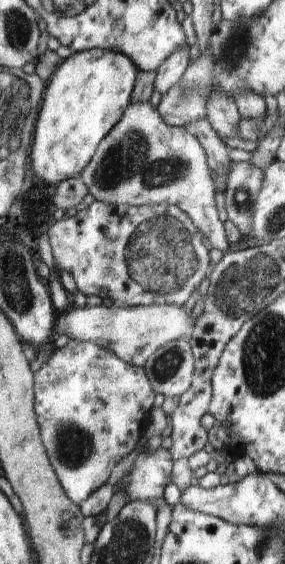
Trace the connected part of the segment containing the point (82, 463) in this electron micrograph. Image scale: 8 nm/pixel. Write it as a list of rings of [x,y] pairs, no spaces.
[[[70,339],[61,349],[54,349],[47,362],[36,371],[35,413],[44,447],[48,449],[48,457],[52,457],[52,465],[56,465],[56,473],[60,473],[60,481],[64,481],[64,493],[68,493],[67,497],[72,497],[76,505],[81,505],[105,485],[118,462],[134,450],[155,397],[143,368],[124,362],[111,350],[88,341]]]

